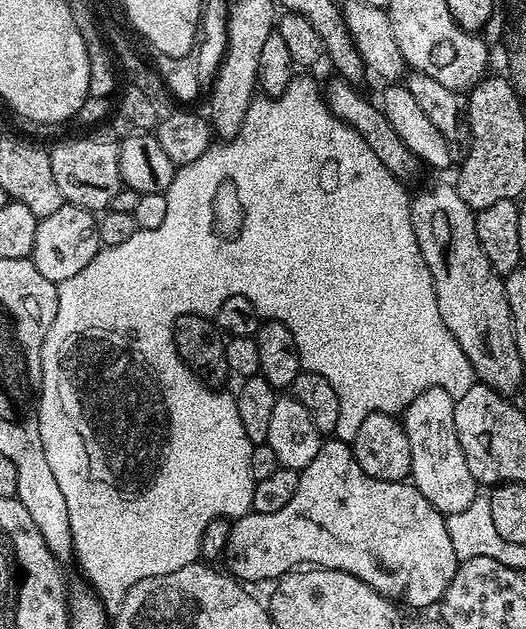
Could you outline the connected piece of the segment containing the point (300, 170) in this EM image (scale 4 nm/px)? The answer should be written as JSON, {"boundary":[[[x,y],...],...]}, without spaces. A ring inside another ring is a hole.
{"boundary":[[[295,76],[292,77],[289,88],[285,88],[285,92],[280,98],[259,96],[252,101],[249,112],[245,112],[245,120],[235,138],[228,138],[218,144],[213,144],[201,156],[197,156],[197,160],[193,160],[193,164],[185,164],[176,169],[173,184],[169,184],[166,192],[167,211],[165,212],[165,220],[160,226],[148,230],[136,230],[133,236],[129,236],[129,240],[125,240],[125,244],[100,249],[95,258],[89,260],[89,264],[85,264],[85,268],[81,268],[81,272],[77,272],[77,276],[69,276],[69,280],[58,283],[57,316],[53,316],[53,324],[45,336],[45,344],[41,348],[41,372],[43,373],[43,384],[39,388],[41,444],[45,448],[45,460],[49,460],[49,469],[53,471],[57,485],[60,486],[61,493],[65,496],[65,504],[69,507],[69,522],[70,527],[73,528],[73,548],[75,549],[74,561],[76,563],[79,561],[79,566],[83,569],[84,576],[87,577],[84,578],[86,585],[95,591],[97,597],[105,603],[108,611],[114,612],[119,609],[119,603],[125,600],[125,596],[129,592],[129,588],[133,588],[133,584],[153,576],[165,576],[169,572],[177,572],[177,568],[185,568],[189,564],[196,562],[200,557],[199,549],[201,548],[203,533],[205,528],[209,528],[209,524],[218,522],[220,519],[234,520],[243,518],[246,514],[252,513],[253,488],[256,483],[253,480],[253,472],[251,471],[253,444],[249,440],[249,436],[245,436],[245,432],[241,428],[241,416],[237,416],[235,394],[231,392],[229,394],[219,394],[223,392],[208,386],[206,382],[202,382],[181,360],[181,356],[175,347],[175,321],[183,314],[213,316],[217,312],[217,308],[221,308],[221,304],[225,300],[229,300],[229,296],[245,296],[245,300],[249,300],[249,304],[253,304],[253,308],[257,308],[257,312],[264,319],[283,322],[285,328],[289,328],[289,332],[293,332],[293,340],[297,340],[297,344],[301,347],[303,369],[309,372],[317,372],[317,376],[325,376],[325,380],[329,380],[329,385],[337,391],[337,400],[341,404],[341,416],[337,416],[337,428],[334,437],[338,441],[348,444],[353,440],[357,428],[361,428],[361,423],[369,416],[373,416],[373,412],[398,415],[407,409],[407,406],[414,398],[421,396],[421,392],[425,392],[429,388],[445,388],[445,392],[449,392],[451,398],[457,399],[465,396],[465,392],[469,392],[469,388],[476,385],[475,369],[469,364],[469,356],[465,356],[465,352],[461,352],[461,344],[457,344],[453,332],[449,332],[449,328],[445,328],[445,320],[441,320],[441,312],[437,312],[437,292],[433,288],[433,276],[429,276],[425,256],[421,256],[421,248],[417,244],[417,236],[413,232],[413,224],[411,223],[409,193],[407,194],[407,190],[403,186],[406,185],[400,179],[394,178],[389,172],[389,168],[385,168],[385,164],[381,164],[381,160],[377,160],[373,148],[369,148],[369,144],[365,144],[365,140],[361,136],[357,136],[357,132],[353,128],[346,126],[342,118],[331,111],[327,99],[323,97],[320,83],[315,83],[311,78]]]}

